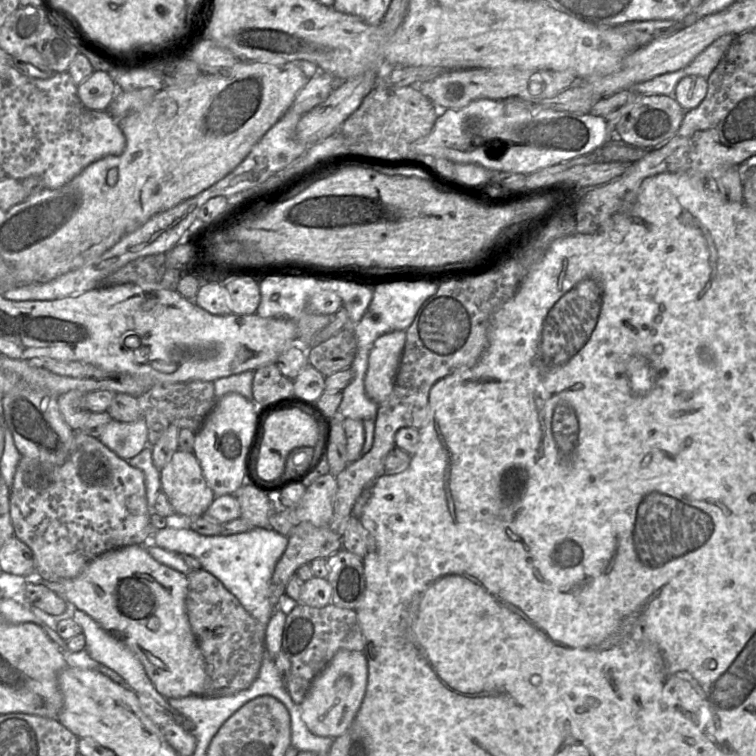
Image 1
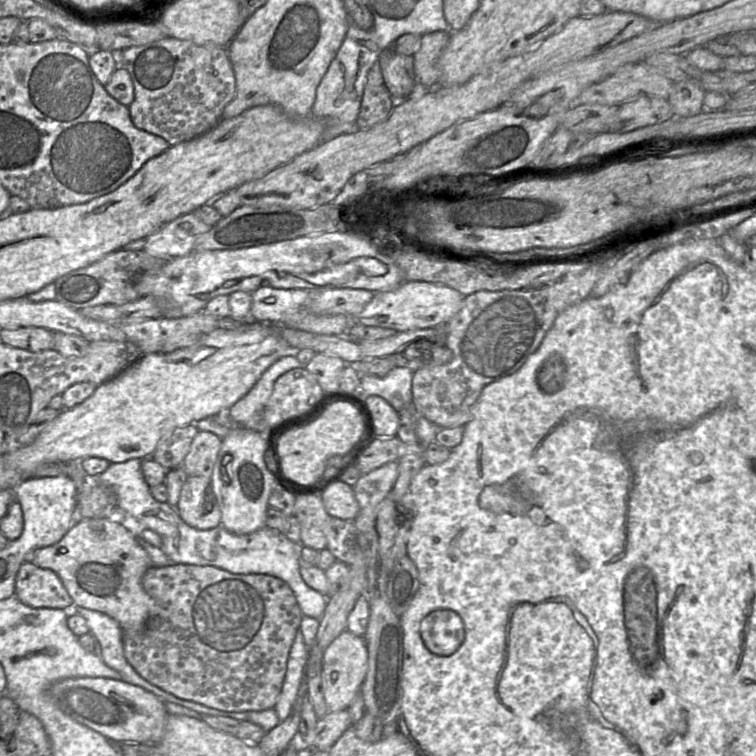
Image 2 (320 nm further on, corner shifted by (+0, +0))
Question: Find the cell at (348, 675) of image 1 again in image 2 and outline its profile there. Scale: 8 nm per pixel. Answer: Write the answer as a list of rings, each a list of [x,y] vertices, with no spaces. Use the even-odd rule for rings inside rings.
[[[344,630],[325,650],[322,689],[329,712],[347,709],[358,696],[368,671],[368,650],[363,637]]]

